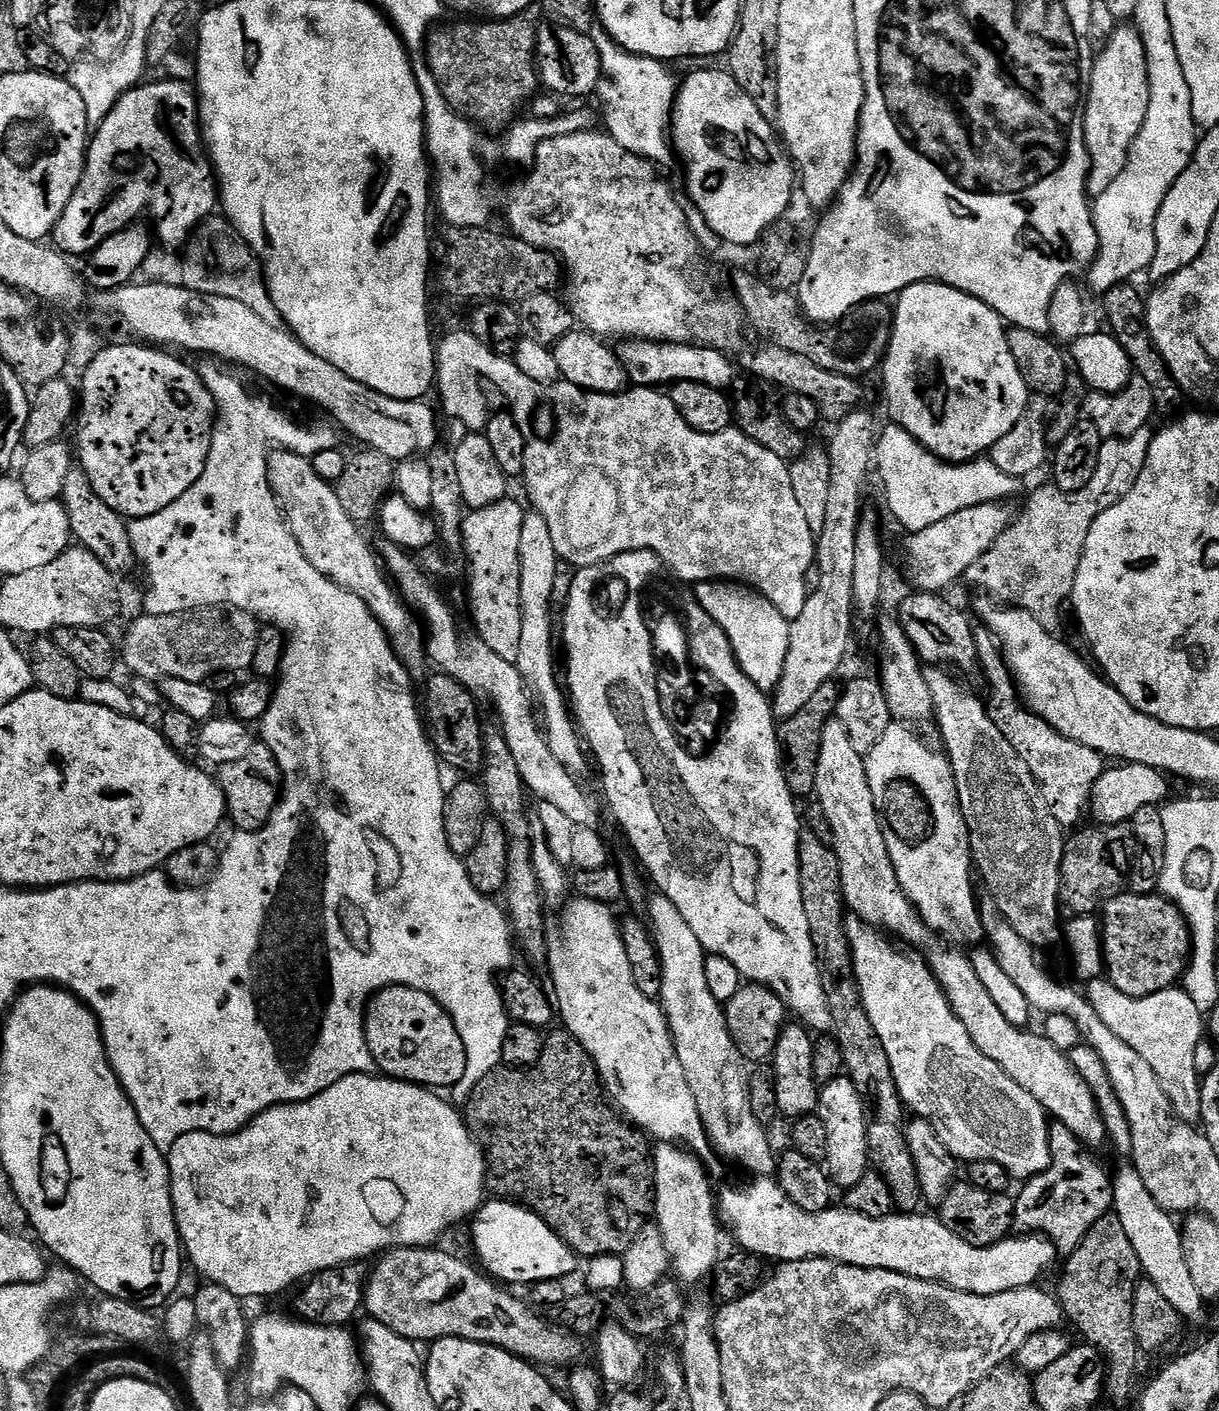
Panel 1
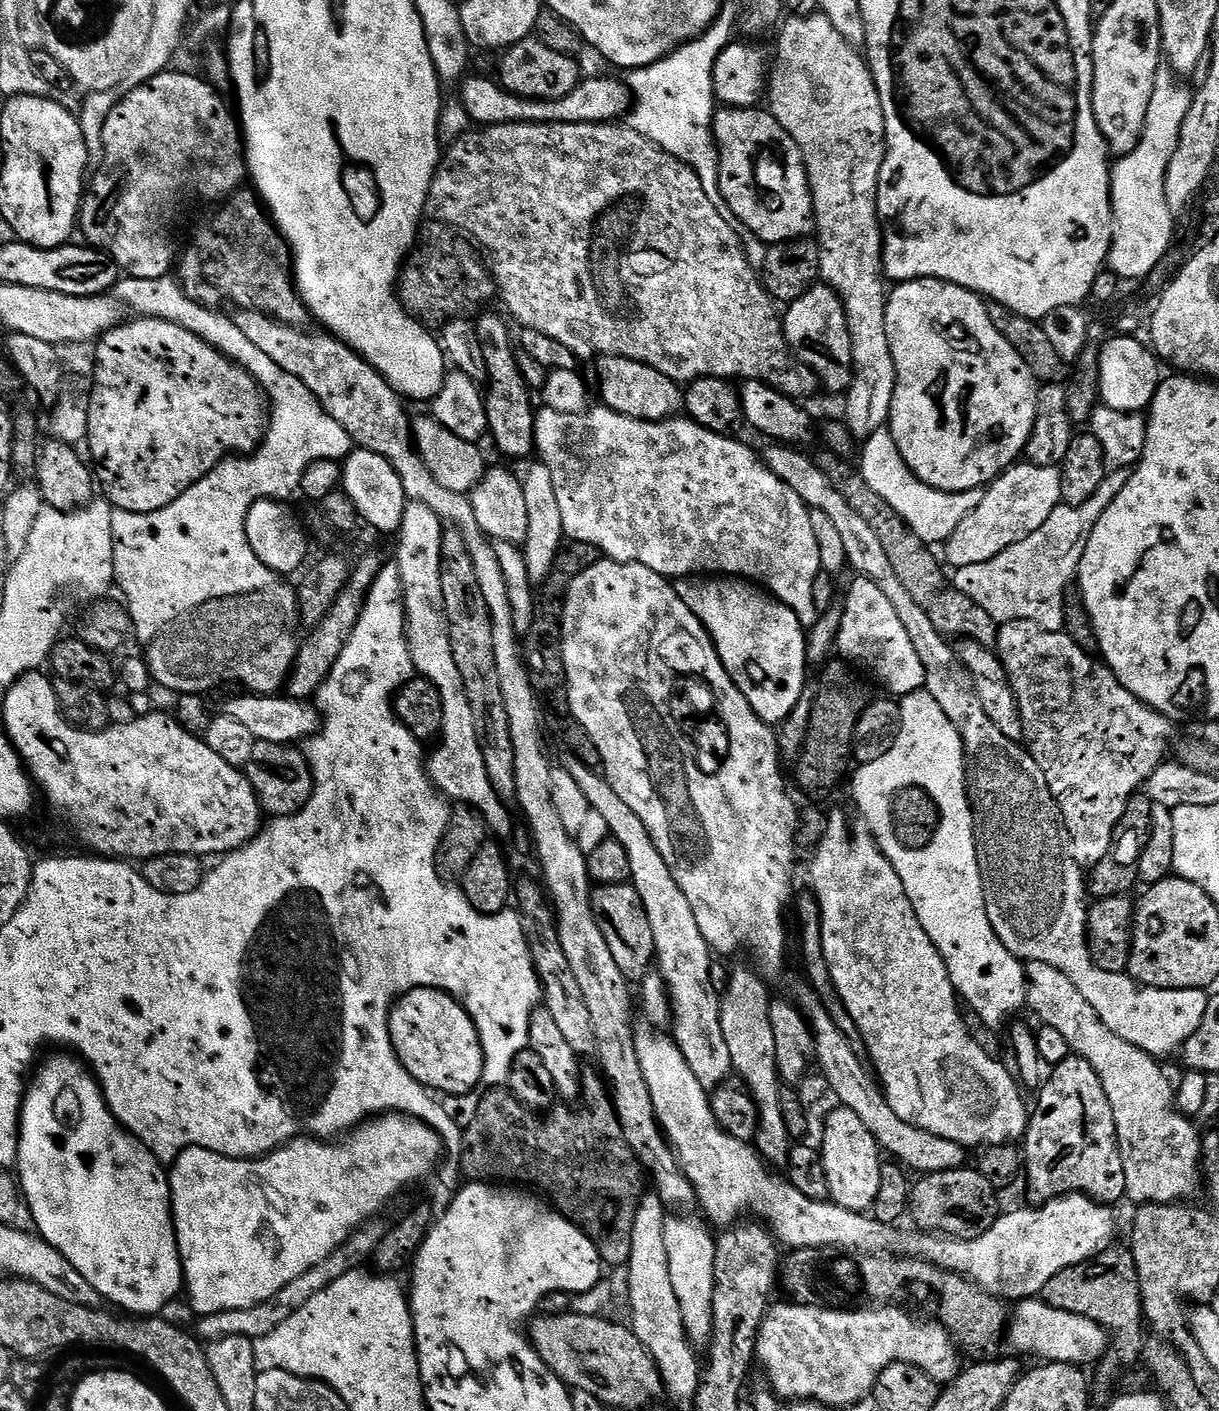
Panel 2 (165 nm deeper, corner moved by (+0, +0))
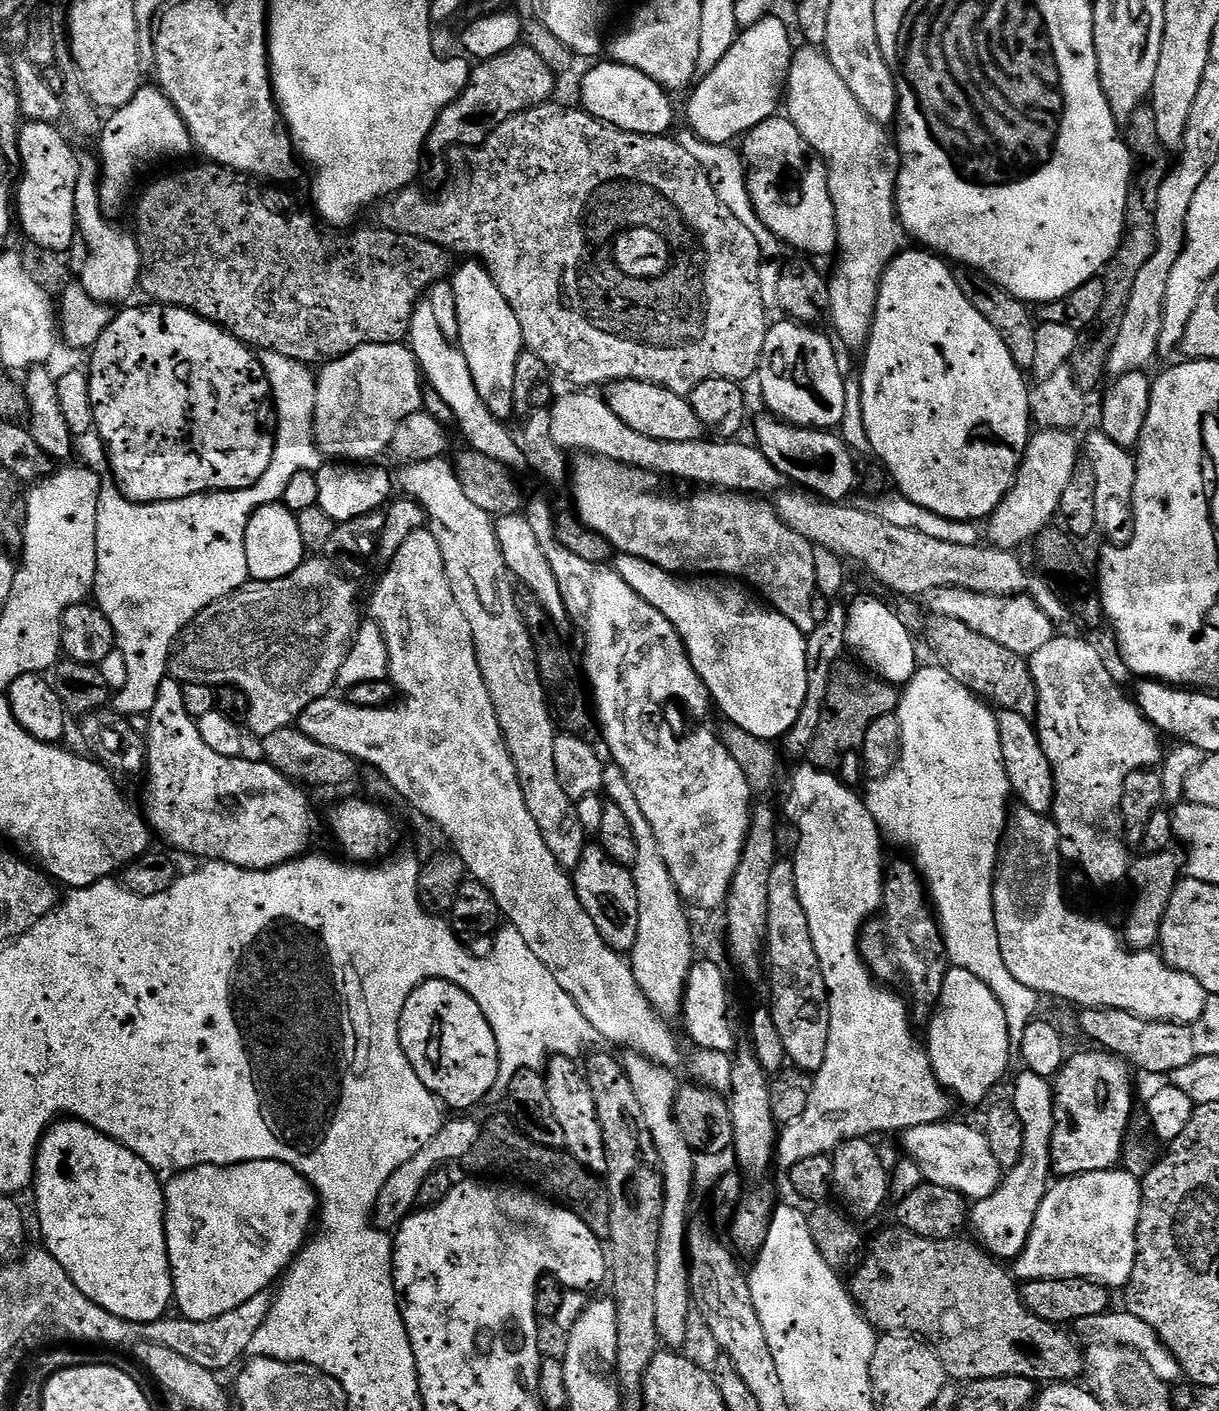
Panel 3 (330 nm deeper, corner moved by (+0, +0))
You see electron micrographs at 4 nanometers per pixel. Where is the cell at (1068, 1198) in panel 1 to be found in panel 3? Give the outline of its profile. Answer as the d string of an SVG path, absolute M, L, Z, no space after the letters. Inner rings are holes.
M1091 1051L1076 1052L1073 1056L1071 1053L1054 1077L1051 1171L1060 1178L1106 1172L1115 1169L1122 1160L1128 1118L1132 1114L1133 1073L1121 1056Z

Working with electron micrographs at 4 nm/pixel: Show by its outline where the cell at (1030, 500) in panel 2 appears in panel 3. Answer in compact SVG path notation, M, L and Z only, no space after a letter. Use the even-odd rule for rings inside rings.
M1045 428L1029 435L1024 459L1016 472L1012 489L1004 495L1004 501L998 505L986 521L986 536L991 547L1005 550L1019 549L1019 544L1035 541L1040 531L1049 527L1057 519L1062 502L1062 493L1074 474L1082 448L1072 437L1071 431L1062 428Z

